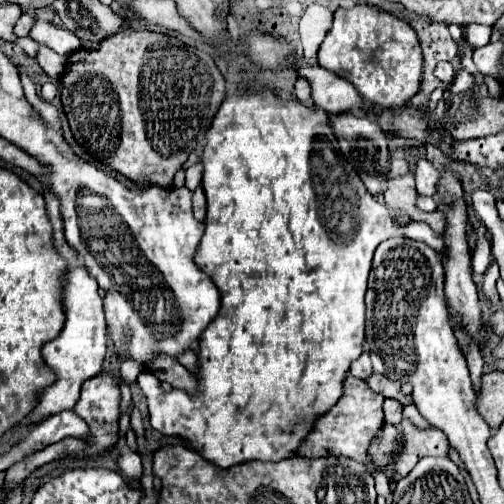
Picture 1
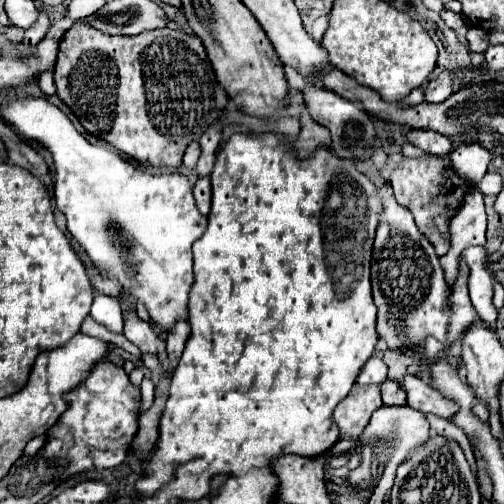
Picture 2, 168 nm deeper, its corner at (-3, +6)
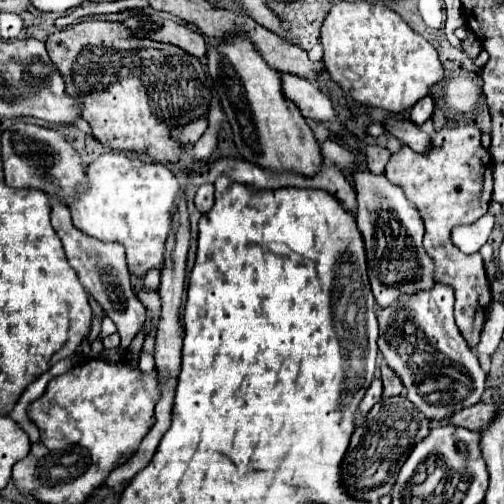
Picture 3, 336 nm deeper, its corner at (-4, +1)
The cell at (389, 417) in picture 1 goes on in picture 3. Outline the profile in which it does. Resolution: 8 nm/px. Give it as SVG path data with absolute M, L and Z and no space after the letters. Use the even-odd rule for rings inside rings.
M386 363L380 365L380 379L382 379L382 385L384 385L384 391L382 391L382 397L384 397L384 399L402 393L404 385L402 385L400 377L398 377Z

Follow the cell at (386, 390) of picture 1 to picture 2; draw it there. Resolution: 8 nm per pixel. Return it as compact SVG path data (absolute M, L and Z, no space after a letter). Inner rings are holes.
M405 374L405 376L397 378L397 382L407 392L407 406L411 406L419 412L431 412L441 418L449 418L457 410L457 406L451 400L445 400L441 394L433 392L433 388L429 388L429 384L425 384L417 376Z

